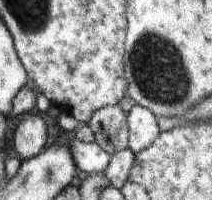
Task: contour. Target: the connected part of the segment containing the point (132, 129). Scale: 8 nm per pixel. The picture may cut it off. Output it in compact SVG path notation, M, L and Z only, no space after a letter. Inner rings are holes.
M139 104L133 105L126 113L126 119L129 131L128 148L133 153L139 153L145 147L149 147L160 134L157 118L146 107Z

